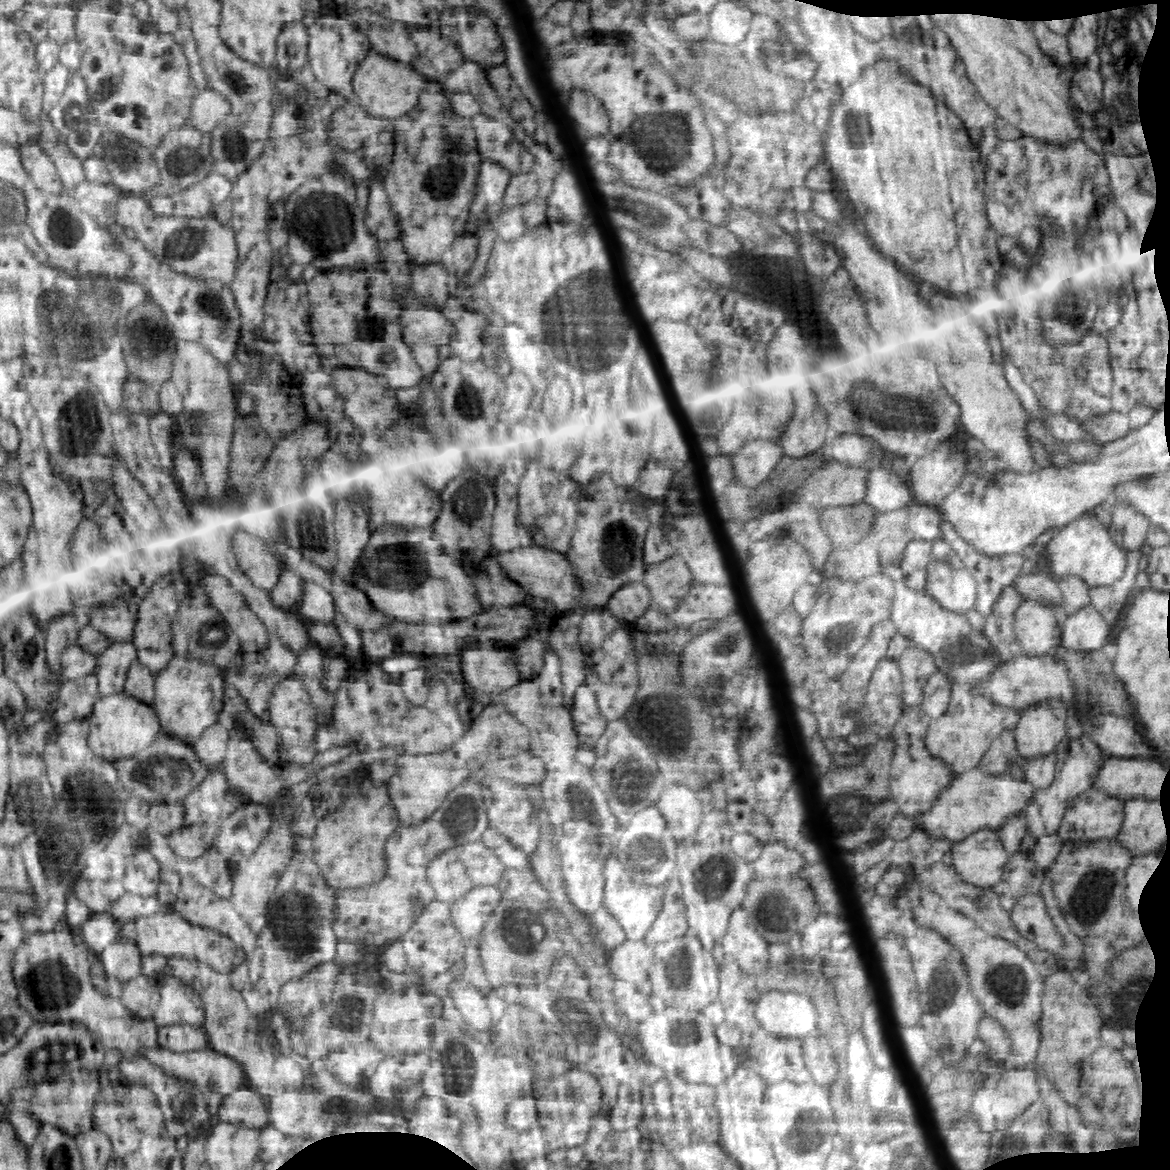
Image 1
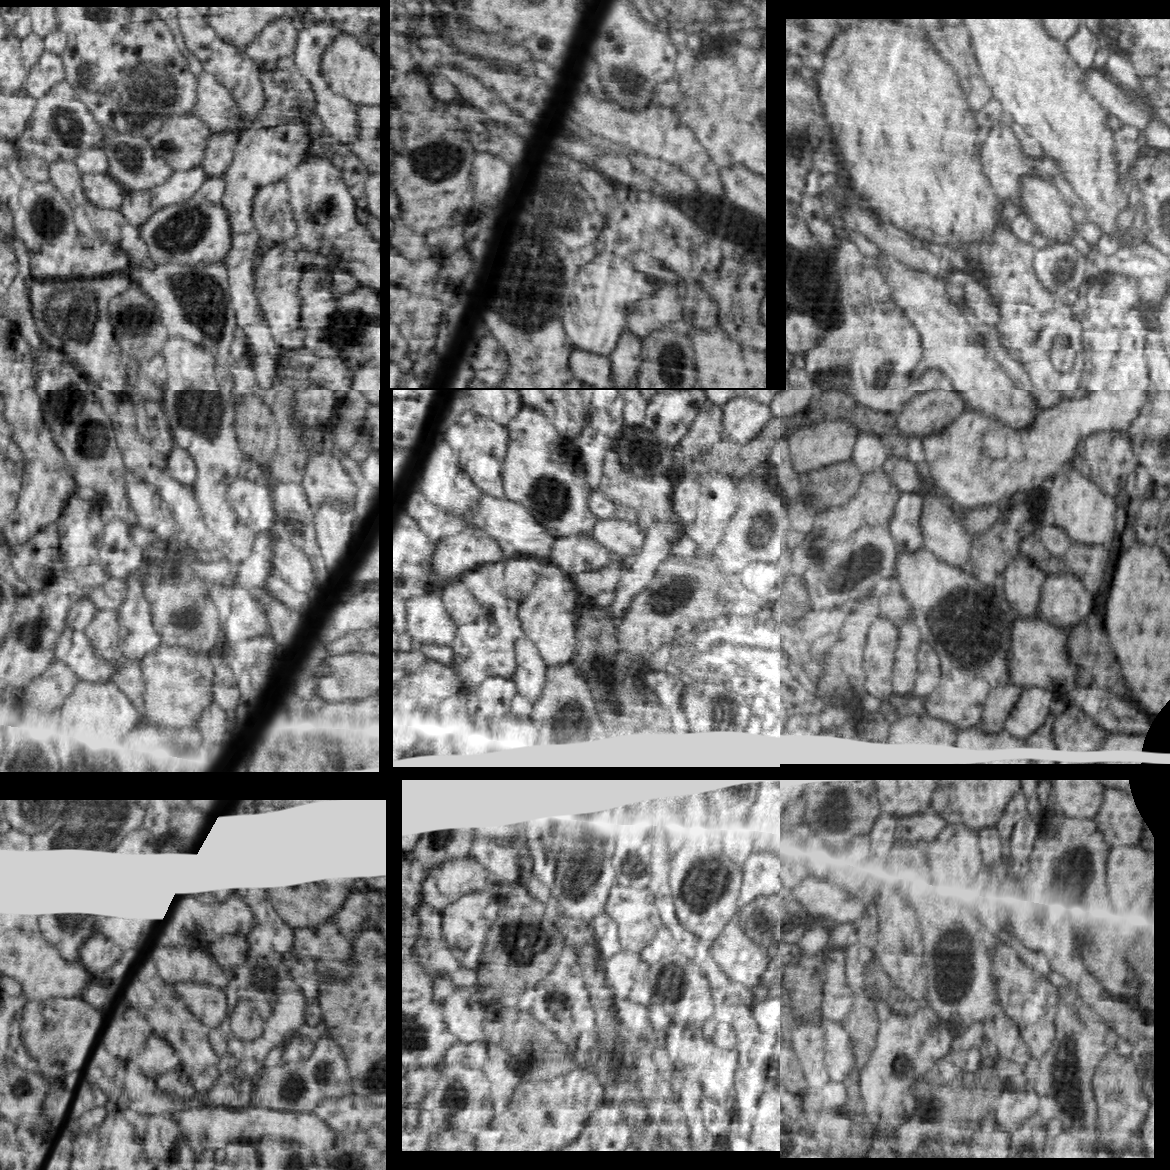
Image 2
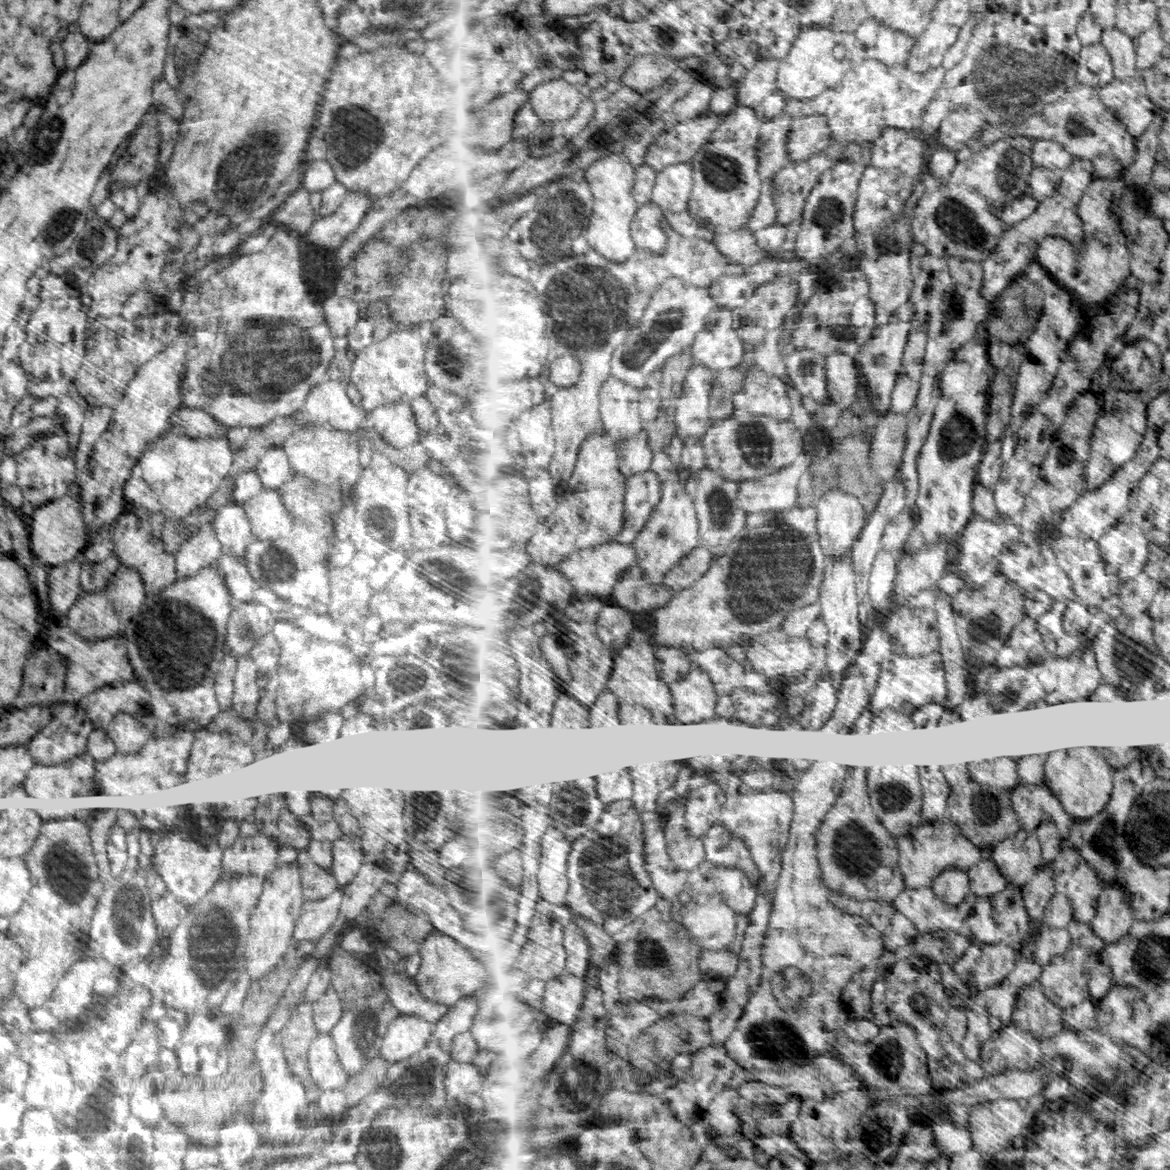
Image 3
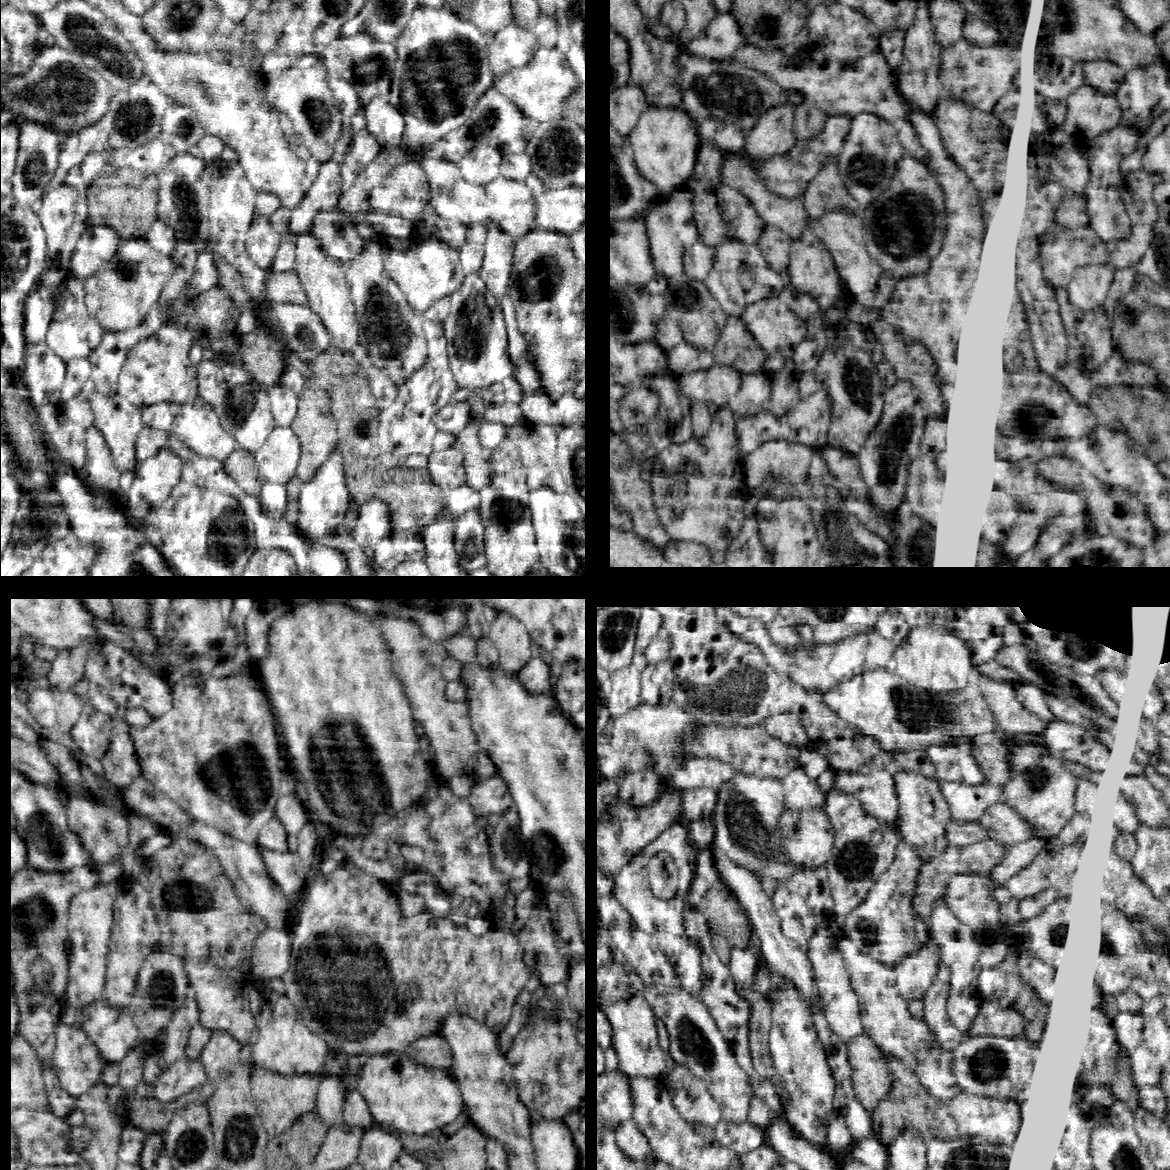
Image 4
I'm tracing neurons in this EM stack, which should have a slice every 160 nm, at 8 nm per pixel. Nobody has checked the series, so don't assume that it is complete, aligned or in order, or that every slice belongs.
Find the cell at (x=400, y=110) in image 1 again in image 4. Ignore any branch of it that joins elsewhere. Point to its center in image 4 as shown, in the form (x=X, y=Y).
(x=934, y=659)

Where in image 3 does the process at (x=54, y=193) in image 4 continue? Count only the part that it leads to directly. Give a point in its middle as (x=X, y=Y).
(x=552, y=869)

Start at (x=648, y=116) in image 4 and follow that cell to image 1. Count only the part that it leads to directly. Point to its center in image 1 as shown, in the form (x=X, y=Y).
(x=122, y=727)

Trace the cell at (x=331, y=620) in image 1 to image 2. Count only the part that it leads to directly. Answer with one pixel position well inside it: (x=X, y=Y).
(x=290, y=562)

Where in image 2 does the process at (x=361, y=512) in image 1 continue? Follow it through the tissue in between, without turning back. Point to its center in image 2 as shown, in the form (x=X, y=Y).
(x=333, y=530)

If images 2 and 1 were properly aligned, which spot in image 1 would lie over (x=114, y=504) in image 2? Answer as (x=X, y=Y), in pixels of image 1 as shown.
(x=118, y=536)

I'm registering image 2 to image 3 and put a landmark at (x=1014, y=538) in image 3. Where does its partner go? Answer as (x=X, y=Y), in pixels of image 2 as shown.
(x=145, y=523)

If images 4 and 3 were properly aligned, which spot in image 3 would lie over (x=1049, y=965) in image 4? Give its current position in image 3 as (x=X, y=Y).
(x=698, y=345)

